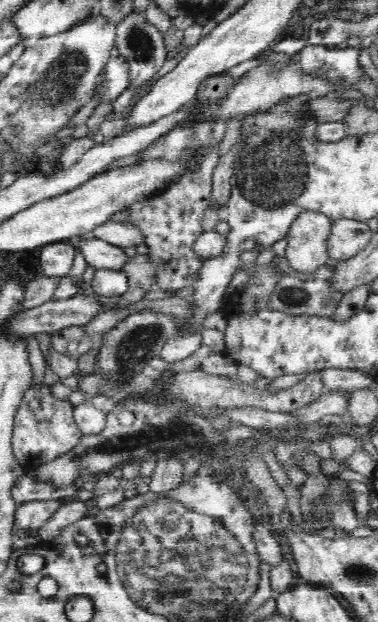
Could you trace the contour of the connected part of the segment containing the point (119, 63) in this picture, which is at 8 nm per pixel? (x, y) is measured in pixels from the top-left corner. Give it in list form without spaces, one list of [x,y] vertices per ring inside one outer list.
[[[122,55],[110,56],[110,62],[97,79],[97,86],[104,85],[104,93],[99,104],[115,100],[127,88],[129,62]]]

